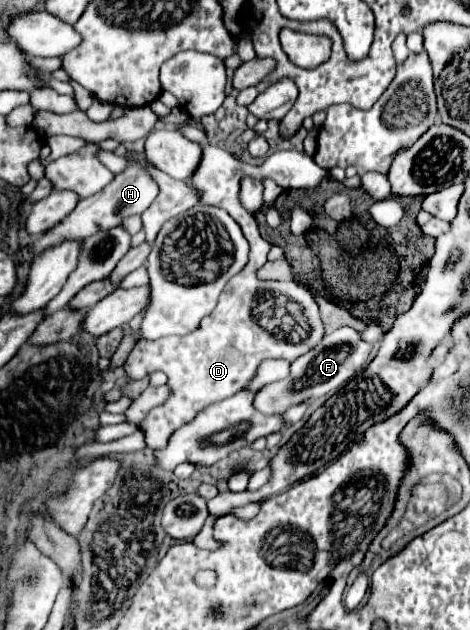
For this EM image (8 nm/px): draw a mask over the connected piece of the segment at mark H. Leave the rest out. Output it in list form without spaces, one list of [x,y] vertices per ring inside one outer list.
[[[128,161],[126,169],[118,175],[114,175],[110,185],[106,185],[100,193],[94,193],[88,199],[82,199],[76,205],[74,213],[70,213],[70,217],[66,217],[66,221],[62,221],[62,225],[54,227],[50,233],[46,233],[42,239],[38,239],[34,243],[34,251],[40,253],[42,249],[58,245],[66,239],[82,239],[82,237],[90,237],[98,231],[108,231],[112,227],[118,227],[126,217],[142,215],[152,205],[152,201],[158,197],[158,191],[160,191],[158,183],[152,179],[146,165],[140,165],[138,161]]]

